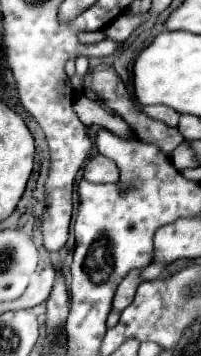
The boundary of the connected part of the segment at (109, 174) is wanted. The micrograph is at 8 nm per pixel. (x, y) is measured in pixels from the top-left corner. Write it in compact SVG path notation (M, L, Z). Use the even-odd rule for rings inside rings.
M95 154L93 158L89 158L89 162L83 168L83 178L87 178L89 182L101 182L101 184L117 184L121 178L121 172L117 168L115 162L111 162L109 158Z

